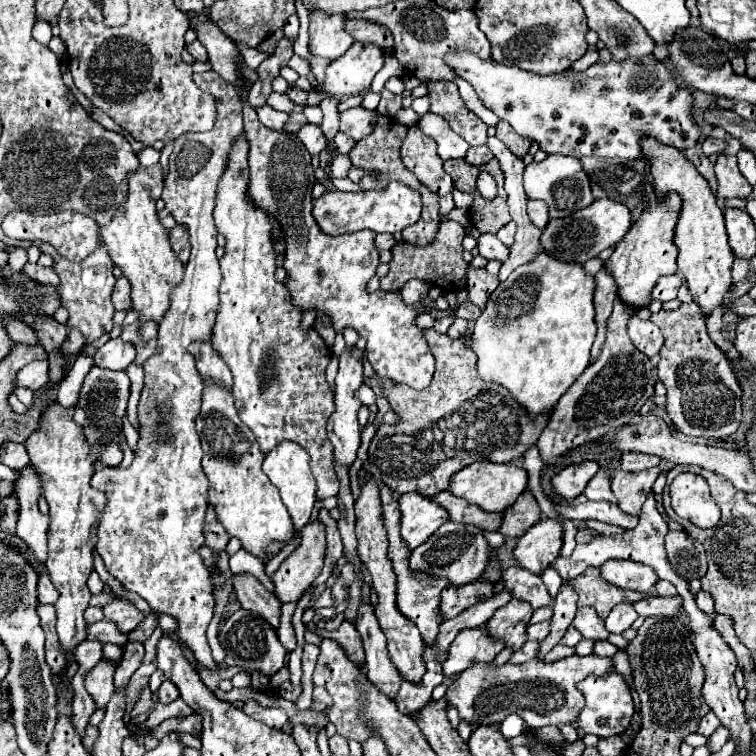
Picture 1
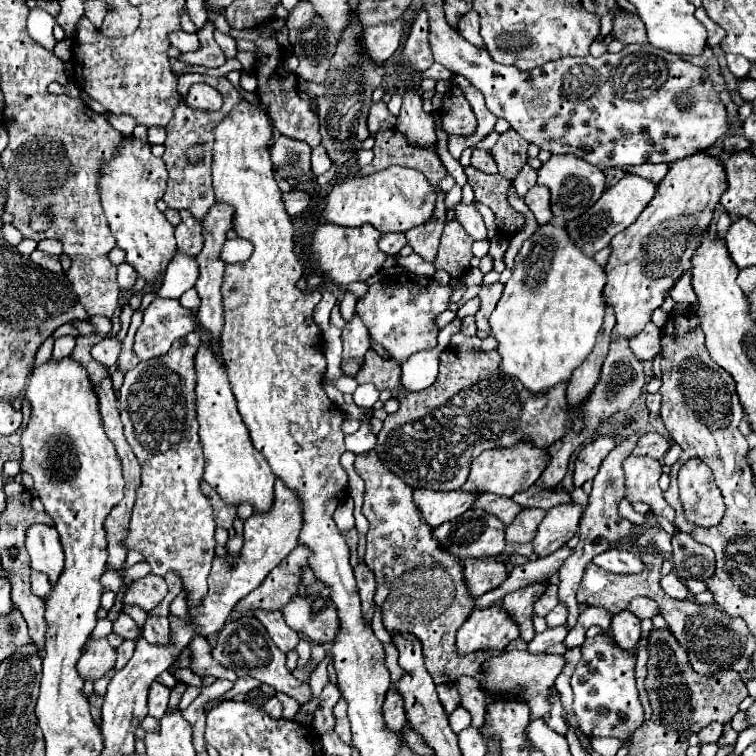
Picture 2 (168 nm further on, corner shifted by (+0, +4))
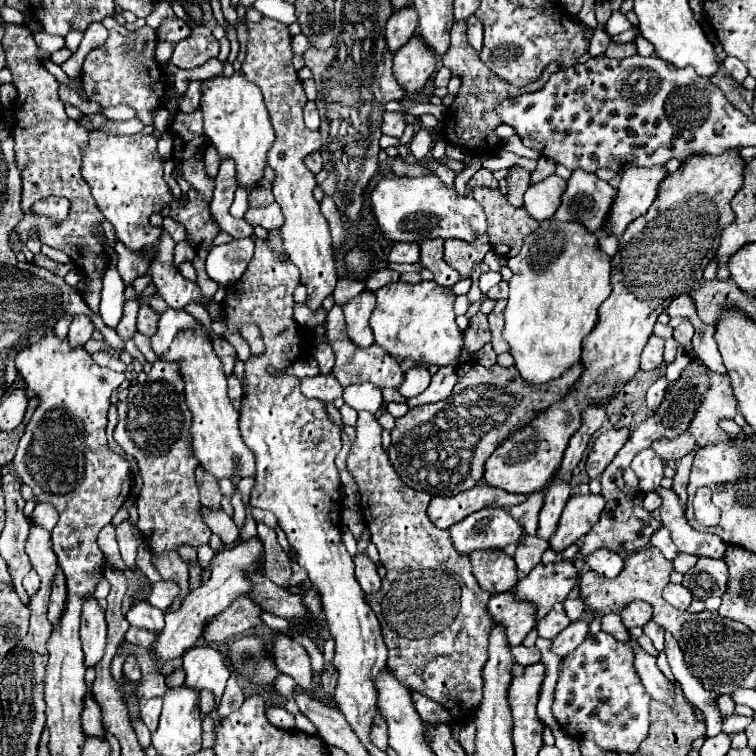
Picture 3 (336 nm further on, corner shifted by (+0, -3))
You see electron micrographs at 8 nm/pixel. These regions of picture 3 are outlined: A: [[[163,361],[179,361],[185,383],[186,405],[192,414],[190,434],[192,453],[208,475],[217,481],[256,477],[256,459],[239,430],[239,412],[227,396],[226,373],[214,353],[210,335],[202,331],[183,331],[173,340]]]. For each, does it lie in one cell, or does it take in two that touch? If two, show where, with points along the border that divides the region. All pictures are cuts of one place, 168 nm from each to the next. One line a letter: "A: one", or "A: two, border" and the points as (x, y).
A: one

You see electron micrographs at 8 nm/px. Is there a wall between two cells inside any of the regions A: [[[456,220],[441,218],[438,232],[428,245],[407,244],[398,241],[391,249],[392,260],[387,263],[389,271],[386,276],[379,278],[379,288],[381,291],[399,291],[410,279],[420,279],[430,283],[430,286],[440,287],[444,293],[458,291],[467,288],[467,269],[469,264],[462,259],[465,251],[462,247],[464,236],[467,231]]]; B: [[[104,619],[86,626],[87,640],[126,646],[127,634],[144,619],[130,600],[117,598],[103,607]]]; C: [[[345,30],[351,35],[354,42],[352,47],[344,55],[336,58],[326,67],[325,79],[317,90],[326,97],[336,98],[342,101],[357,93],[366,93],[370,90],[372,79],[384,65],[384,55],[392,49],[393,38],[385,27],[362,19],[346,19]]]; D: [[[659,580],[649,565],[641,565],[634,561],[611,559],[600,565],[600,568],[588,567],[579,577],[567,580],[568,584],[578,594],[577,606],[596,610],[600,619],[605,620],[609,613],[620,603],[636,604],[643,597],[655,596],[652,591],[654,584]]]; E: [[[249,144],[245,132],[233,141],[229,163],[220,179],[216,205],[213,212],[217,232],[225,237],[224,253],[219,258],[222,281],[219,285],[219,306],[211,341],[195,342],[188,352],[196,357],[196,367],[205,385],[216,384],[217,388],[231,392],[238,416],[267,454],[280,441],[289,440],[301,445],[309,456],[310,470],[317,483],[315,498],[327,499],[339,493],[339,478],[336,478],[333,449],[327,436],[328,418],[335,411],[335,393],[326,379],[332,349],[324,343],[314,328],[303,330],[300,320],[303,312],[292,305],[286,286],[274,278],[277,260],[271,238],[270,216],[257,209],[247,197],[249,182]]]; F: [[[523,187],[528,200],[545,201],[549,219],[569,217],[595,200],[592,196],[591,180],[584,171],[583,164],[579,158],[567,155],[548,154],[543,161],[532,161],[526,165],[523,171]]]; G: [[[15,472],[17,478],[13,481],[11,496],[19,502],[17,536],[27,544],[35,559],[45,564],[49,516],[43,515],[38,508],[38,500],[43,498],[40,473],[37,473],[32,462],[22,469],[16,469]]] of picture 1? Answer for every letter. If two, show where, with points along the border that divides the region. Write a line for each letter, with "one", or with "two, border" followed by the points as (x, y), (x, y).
A: one
B: two, border (103, 620), (111, 621), (121, 632), (126, 634)
C: two, border (355, 42), (373, 44), (384, 52)
D: two, border (599, 568), (599, 574), (617, 587), (636, 590), (642, 593), (651, 591)
E: two, border (211, 341), (213, 350), (231, 373), (231, 391)
F: one
G: one

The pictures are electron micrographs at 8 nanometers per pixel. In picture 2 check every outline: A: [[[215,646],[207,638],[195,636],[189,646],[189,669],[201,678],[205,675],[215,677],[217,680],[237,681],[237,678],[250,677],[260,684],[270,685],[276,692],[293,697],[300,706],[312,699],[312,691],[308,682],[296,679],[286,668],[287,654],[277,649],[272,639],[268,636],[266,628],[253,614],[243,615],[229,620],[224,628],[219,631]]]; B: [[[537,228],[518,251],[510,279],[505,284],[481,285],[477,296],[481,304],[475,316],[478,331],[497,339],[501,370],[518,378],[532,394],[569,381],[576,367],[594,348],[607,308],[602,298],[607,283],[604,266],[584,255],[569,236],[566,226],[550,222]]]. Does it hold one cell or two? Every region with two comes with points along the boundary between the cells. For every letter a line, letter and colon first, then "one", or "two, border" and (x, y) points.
A: two, border (213, 646), (211, 654), (237, 677)
B: two, border (504, 284), (499, 300), (488, 317), (491, 335)

